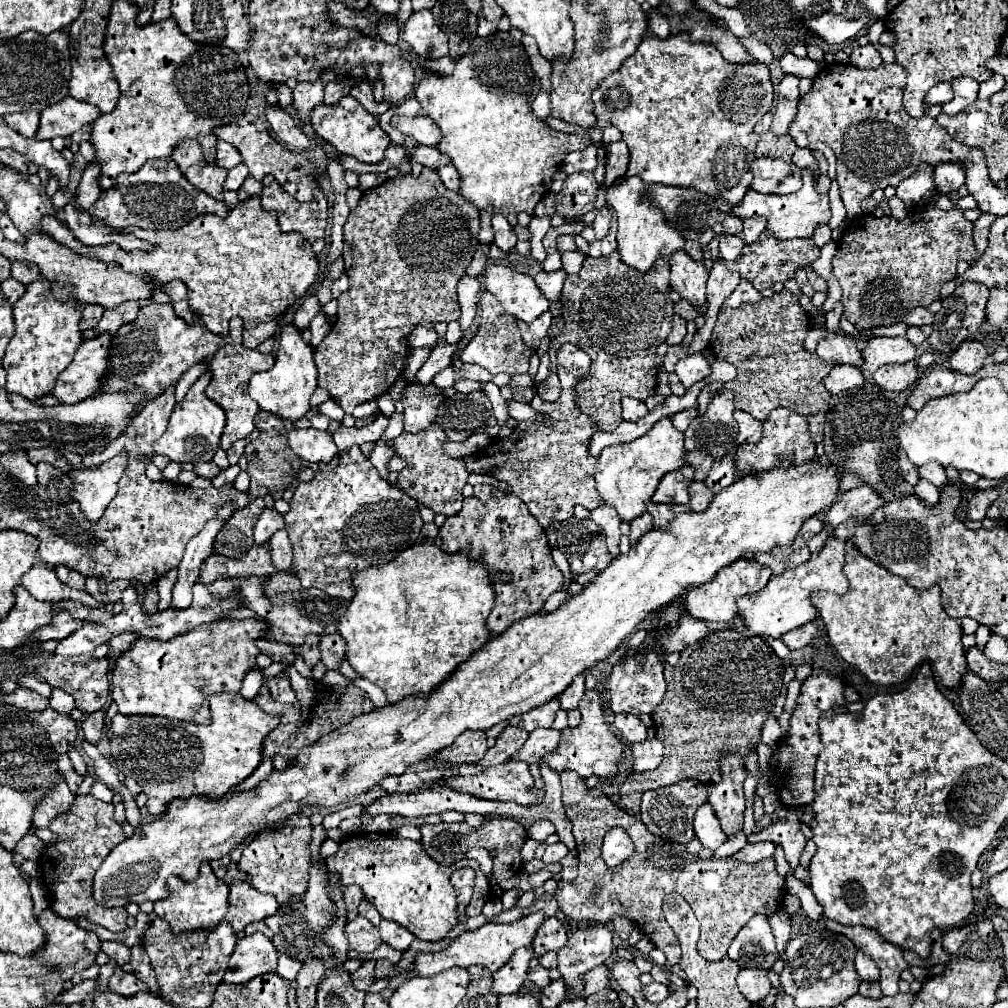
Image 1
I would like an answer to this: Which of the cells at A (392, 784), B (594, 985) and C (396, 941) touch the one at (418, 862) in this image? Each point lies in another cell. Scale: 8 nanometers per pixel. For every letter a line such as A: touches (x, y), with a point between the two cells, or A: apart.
A: apart
B: apart
C: touches (401, 925)

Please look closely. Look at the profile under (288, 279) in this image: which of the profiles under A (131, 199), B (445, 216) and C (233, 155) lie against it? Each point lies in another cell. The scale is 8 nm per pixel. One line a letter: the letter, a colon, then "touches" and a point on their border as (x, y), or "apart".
A: touches (201, 214)
B: apart
C: apart

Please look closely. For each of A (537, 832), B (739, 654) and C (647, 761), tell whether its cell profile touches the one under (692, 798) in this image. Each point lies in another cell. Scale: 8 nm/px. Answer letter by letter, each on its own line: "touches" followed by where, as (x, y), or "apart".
A: apart
B: touches (666, 785)
C: apart

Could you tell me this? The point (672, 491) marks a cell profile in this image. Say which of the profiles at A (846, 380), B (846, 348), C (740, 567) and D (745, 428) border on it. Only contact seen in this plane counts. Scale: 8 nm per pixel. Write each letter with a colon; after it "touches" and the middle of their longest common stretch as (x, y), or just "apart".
A: apart
B: apart
C: apart
D: apart

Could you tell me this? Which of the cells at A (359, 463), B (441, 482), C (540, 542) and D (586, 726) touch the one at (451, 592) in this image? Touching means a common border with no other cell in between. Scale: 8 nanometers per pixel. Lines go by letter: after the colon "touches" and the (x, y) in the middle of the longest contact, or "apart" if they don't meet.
A: touches (377, 566)
B: apart
C: touches (487, 577)
D: apart

